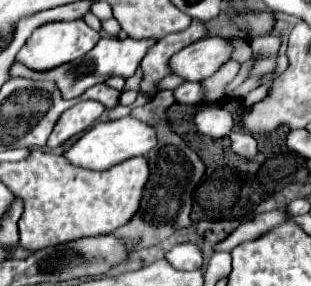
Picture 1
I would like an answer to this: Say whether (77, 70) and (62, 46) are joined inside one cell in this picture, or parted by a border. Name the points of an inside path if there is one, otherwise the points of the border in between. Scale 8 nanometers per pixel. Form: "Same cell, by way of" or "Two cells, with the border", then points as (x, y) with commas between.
Two cells, with the border (31, 70), (35, 74), (45, 74), (49, 70), (55, 70), (56, 67), (78, 60), (80, 57), (87, 55), (96, 46), (101, 36)

